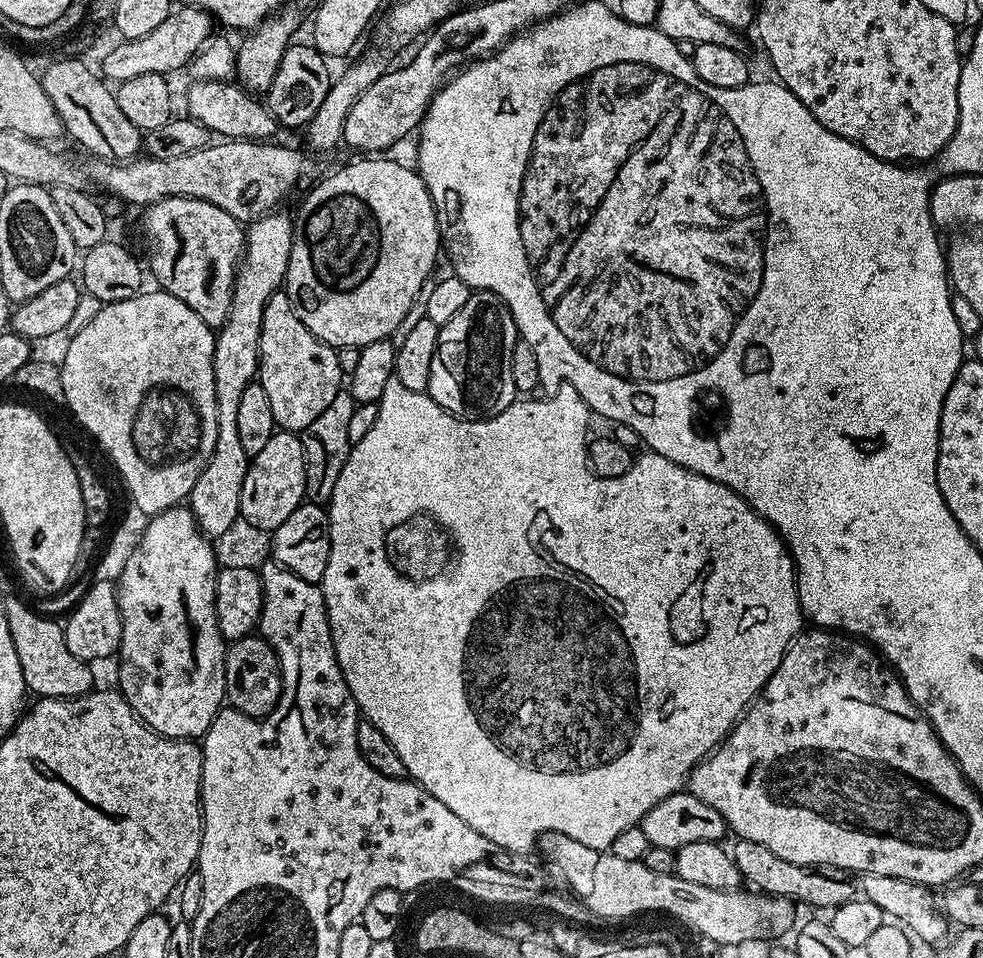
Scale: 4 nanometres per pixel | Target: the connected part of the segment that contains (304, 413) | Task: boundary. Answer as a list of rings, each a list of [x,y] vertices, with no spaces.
[[[281,290],[274,293],[270,302],[266,302],[266,310],[262,314],[258,382],[270,398],[270,410],[274,410],[277,429],[297,434],[307,430],[310,422],[314,422],[314,418],[318,418],[318,414],[322,414],[322,410],[326,410],[330,402],[334,402],[334,394],[341,392],[342,380],[340,384],[340,379],[342,379],[342,373],[338,366],[336,349],[323,344],[317,336],[310,334],[310,330],[306,330],[298,314],[294,314],[294,306],[287,292]]]

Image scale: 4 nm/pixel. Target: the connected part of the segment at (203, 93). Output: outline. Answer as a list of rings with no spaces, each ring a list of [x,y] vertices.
[[[192,80],[188,88],[188,112],[209,133],[229,140],[258,140],[268,142],[278,132],[276,120],[268,111],[267,103],[260,104],[255,95],[249,94],[239,83],[227,80]]]

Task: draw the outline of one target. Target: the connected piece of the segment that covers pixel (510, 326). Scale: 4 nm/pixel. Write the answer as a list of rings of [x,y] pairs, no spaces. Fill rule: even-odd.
[[[473,291],[472,296],[466,298],[466,306],[462,306],[462,310],[458,310],[450,322],[440,325],[438,350],[434,350],[434,362],[430,362],[427,390],[437,408],[443,408],[445,413],[472,422],[483,422],[492,416],[500,416],[502,410],[513,407],[518,393],[514,378],[510,375],[510,354],[514,354],[517,339],[516,323],[508,307],[493,292]]]

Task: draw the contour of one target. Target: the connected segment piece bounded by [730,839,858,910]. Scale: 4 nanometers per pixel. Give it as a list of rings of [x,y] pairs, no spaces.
[[[737,839],[736,845],[731,845],[730,855],[732,861],[738,866],[740,879],[745,885],[751,886],[755,891],[766,896],[781,896],[795,902],[797,905],[809,904],[812,908],[825,908],[831,910],[850,902],[857,895],[858,880],[853,873],[847,872],[833,864],[799,864],[798,862],[786,862],[786,858],[778,858],[774,850],[762,846],[762,842],[750,842]]]

